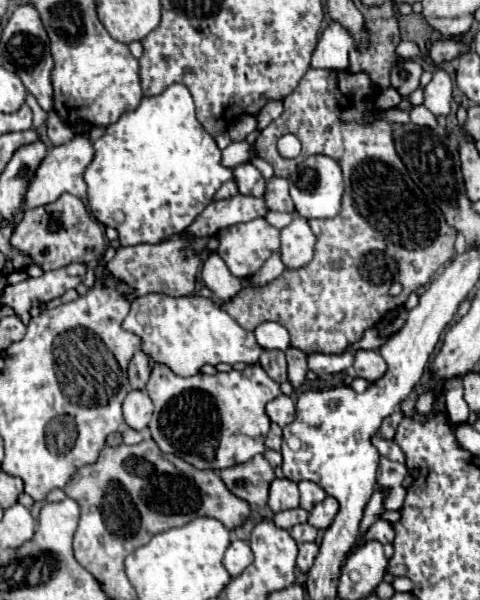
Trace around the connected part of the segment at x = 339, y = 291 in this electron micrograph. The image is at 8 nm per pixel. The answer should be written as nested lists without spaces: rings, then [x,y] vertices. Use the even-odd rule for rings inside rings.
[[[310,68],[310,70],[304,74],[304,78],[300,80],[300,86],[296,86],[296,90],[294,90],[288,98],[284,98],[284,112],[282,112],[282,116],[276,118],[276,120],[272,120],[272,122],[260,132],[260,136],[258,136],[256,142],[254,142],[254,154],[256,154],[258,158],[262,158],[262,160],[266,160],[266,162],[272,164],[274,176],[288,178],[288,176],[292,174],[292,170],[296,170],[296,166],[298,166],[304,158],[308,158],[308,156],[312,156],[312,154],[326,154],[326,156],[334,158],[334,160],[340,164],[342,174],[344,174],[344,184],[346,184],[346,188],[344,188],[344,196],[342,196],[342,210],[340,210],[340,214],[334,216],[334,218],[328,218],[328,220],[310,220],[310,226],[312,226],[312,230],[314,230],[314,234],[316,234],[316,238],[318,238],[318,242],[316,242],[316,252],[314,252],[312,262],[306,264],[306,266],[302,266],[300,270],[288,270],[288,268],[286,268],[276,280],[272,280],[272,282],[266,284],[266,286],[254,286],[254,284],[250,284],[250,276],[248,276],[248,278],[244,278],[248,284],[246,284],[234,298],[230,298],[228,302],[222,302],[222,304],[220,304],[220,308],[226,310],[240,326],[244,326],[244,330],[254,330],[258,324],[268,322],[268,320],[280,322],[280,324],[290,332],[292,346],[298,348],[298,350],[302,350],[302,352],[306,352],[306,354],[312,354],[312,352],[342,354],[350,344],[358,342],[358,340],[364,336],[364,332],[366,332],[368,328],[372,328],[378,320],[382,320],[392,308],[402,306],[402,304],[406,302],[406,298],[410,296],[410,292],[418,290],[420,286],[426,286],[426,284],[430,282],[430,278],[438,272],[438,268],[442,268],[442,266],[444,266],[446,262],[450,262],[452,256],[454,256],[454,240],[456,240],[456,234],[458,234],[458,232],[446,224],[446,218],[442,218],[442,212],[440,212],[432,202],[424,202],[424,200],[426,200],[426,194],[414,184],[414,180],[410,178],[410,174],[408,174],[404,162],[402,162],[400,156],[396,154],[396,146],[394,146],[394,138],[392,138],[392,134],[394,134],[392,122],[388,122],[388,120],[382,118],[382,116],[384,116],[384,110],[374,108],[374,102],[372,102],[372,100],[374,100],[374,96],[376,96],[376,92],[374,92],[374,88],[368,90],[364,84],[372,84],[372,80],[368,78],[368,74],[364,74],[364,72],[352,74],[350,70],[316,70],[316,68]],[[284,134],[294,134],[294,136],[298,136],[298,140],[302,142],[302,152],[300,152],[300,156],[294,158],[294,160],[282,158],[278,150],[276,150],[276,142],[278,142],[278,138],[284,136]],[[392,280],[400,282],[402,288],[404,288],[402,294],[400,294],[400,298],[394,298],[394,296],[388,294],[388,286],[392,284]]]

